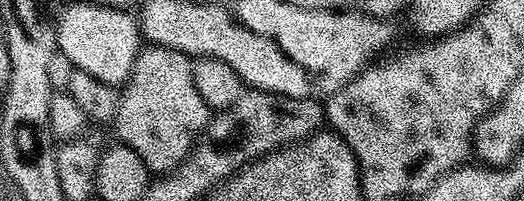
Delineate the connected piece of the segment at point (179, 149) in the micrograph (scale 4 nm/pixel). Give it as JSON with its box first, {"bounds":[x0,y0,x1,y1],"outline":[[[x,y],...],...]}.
{"bounds":[114,46,210,174],"outline":[[[148,46],[137,54],[132,73],[120,92],[114,127],[116,136],[120,139],[117,141],[134,154],[138,154],[138,158],[142,158],[142,162],[148,167],[149,173],[163,174],[177,168],[200,139],[200,134],[208,125],[209,119],[210,109],[206,102],[202,102],[202,94],[198,94],[194,86],[192,60],[186,53]]]}

